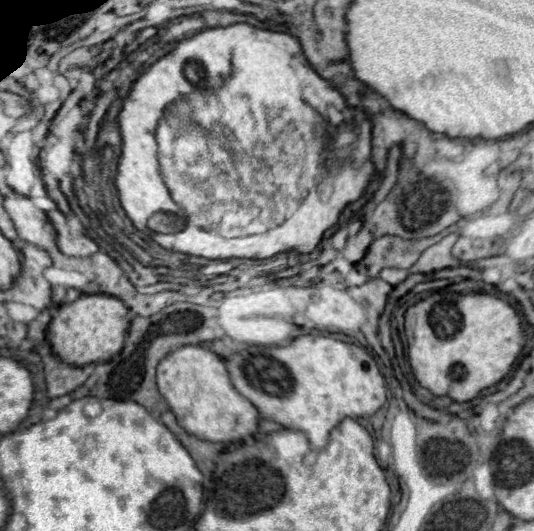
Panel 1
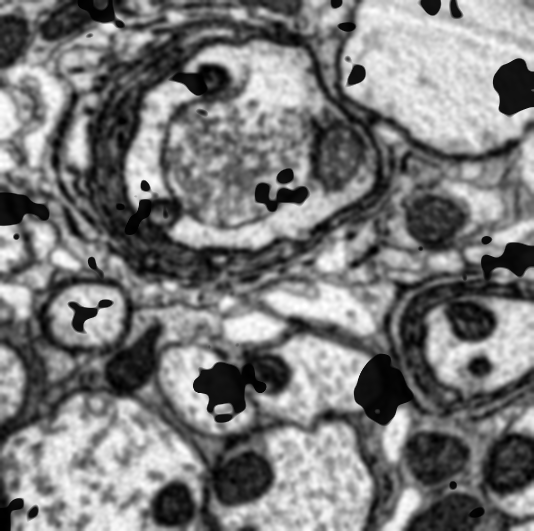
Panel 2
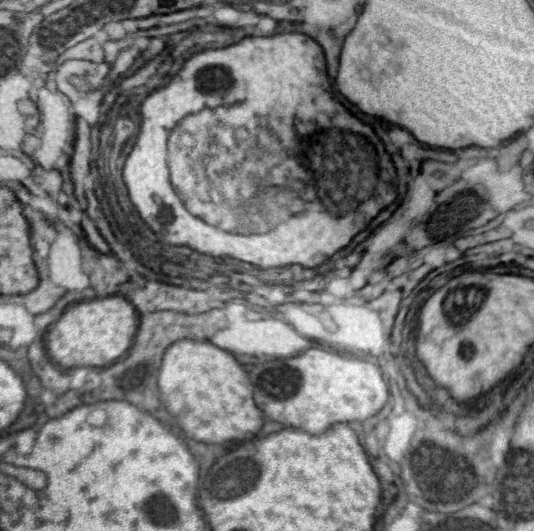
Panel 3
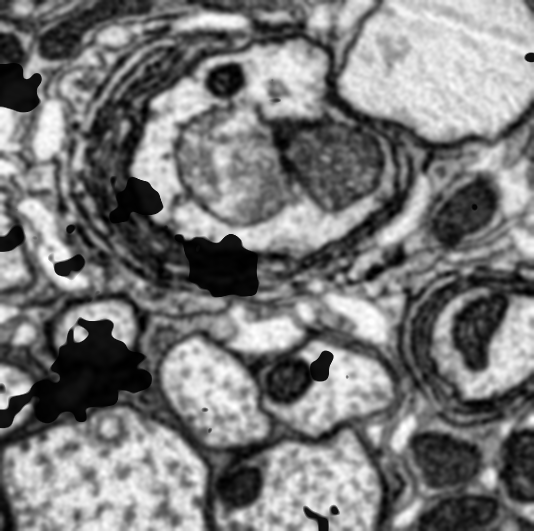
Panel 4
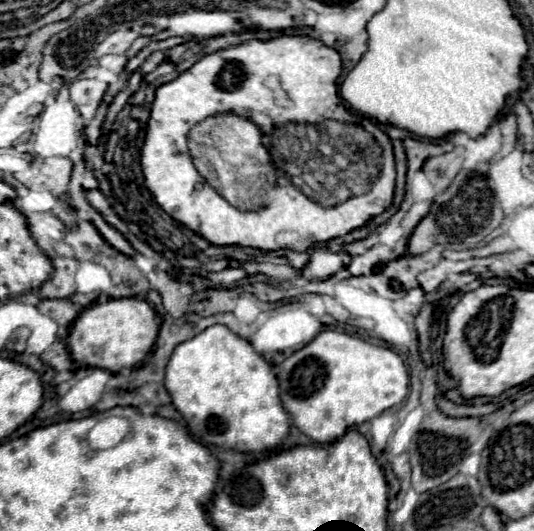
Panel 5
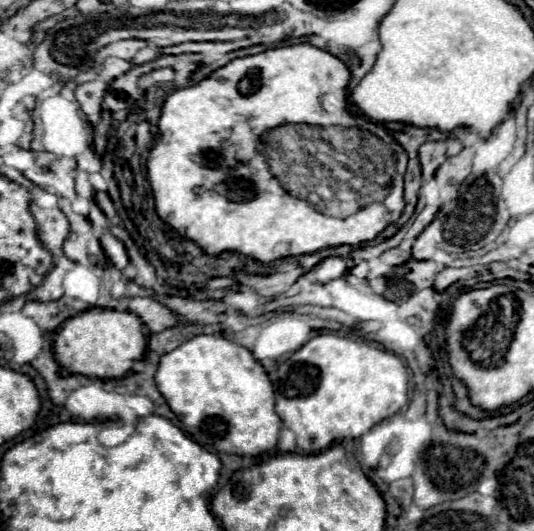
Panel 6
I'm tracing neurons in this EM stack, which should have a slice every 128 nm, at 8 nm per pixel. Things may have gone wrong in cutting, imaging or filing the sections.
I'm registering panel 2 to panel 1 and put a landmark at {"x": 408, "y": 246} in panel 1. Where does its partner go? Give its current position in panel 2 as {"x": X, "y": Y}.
{"x": 413, "y": 245}

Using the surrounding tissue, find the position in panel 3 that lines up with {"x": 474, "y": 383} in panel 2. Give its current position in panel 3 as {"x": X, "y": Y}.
{"x": 464, "y": 374}

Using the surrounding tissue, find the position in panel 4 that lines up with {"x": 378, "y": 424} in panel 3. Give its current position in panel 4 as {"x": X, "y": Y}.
{"x": 380, "y": 418}

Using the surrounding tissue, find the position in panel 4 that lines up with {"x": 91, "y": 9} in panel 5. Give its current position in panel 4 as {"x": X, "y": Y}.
{"x": 87, "y": 5}

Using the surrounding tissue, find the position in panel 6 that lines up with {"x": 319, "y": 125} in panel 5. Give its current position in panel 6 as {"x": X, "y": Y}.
{"x": 324, "y": 130}

